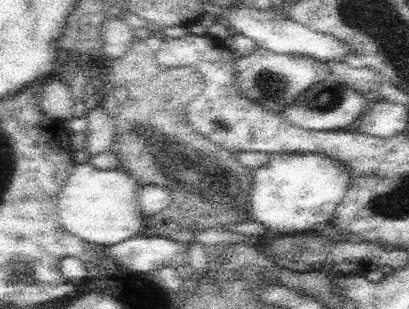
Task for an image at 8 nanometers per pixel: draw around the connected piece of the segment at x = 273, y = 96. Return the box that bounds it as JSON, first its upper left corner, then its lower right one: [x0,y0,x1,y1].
[235,48,331,114]

